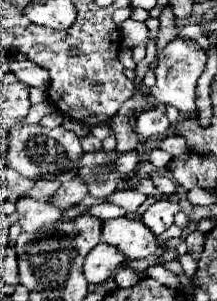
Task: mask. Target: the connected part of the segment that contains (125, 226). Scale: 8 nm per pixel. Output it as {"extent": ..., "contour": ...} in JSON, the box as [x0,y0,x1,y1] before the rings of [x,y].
{"extent":[101,218,179,260],"contour":[[[115,218],[107,220],[101,230],[101,242],[115,246],[125,254],[125,258],[141,260],[151,256],[155,250],[173,250],[179,242],[177,240],[159,240],[149,228],[143,226],[141,220],[129,218]]]}

